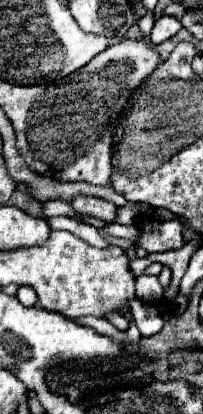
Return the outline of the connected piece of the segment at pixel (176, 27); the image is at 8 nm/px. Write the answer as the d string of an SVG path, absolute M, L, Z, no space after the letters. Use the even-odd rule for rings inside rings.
M161 16L161 18L155 20L155 26L153 26L149 38L151 38L153 44L161 44L161 42L169 40L171 36L175 36L179 30L181 30L181 22L177 18Z

